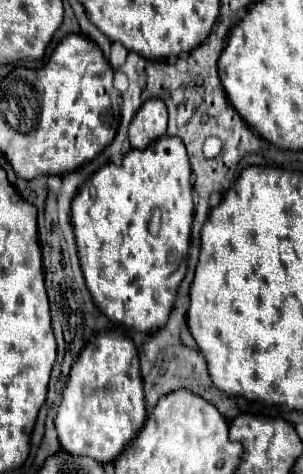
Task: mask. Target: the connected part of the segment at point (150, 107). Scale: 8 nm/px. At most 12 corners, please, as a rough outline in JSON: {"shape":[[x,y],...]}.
{"shape":[[147,100],[129,124],[131,148],[145,150],[167,130],[167,106]]}

